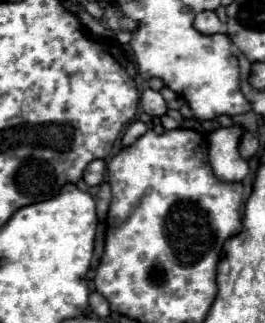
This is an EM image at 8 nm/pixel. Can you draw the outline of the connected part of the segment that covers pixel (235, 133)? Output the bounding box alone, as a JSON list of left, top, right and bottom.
[209,124,249,182]

